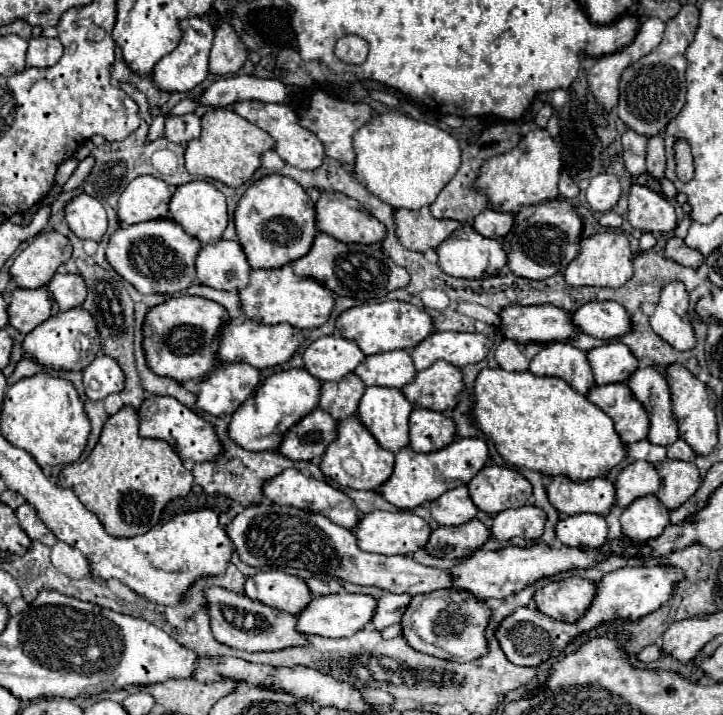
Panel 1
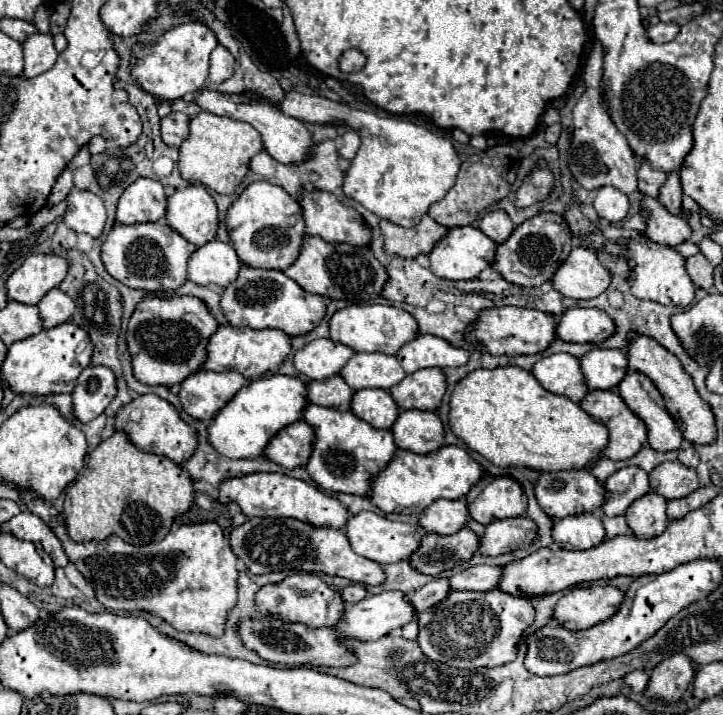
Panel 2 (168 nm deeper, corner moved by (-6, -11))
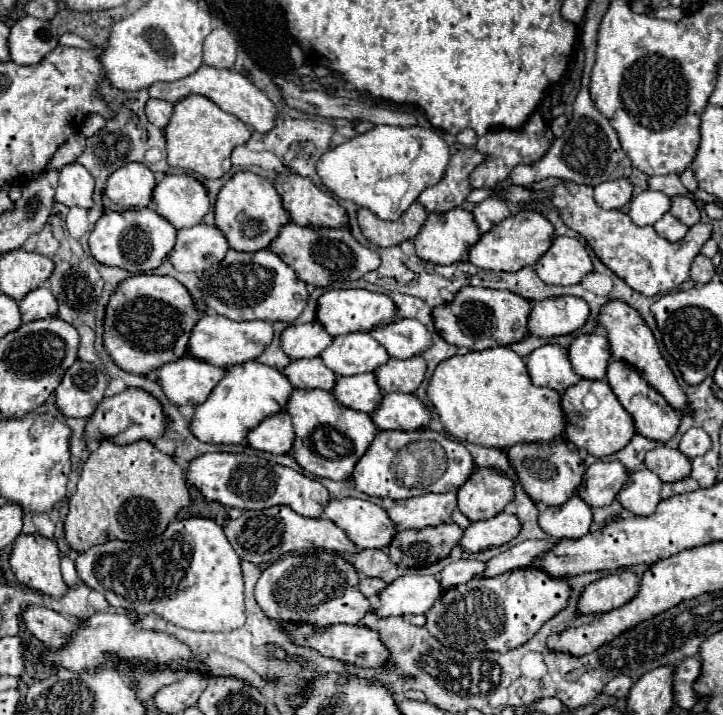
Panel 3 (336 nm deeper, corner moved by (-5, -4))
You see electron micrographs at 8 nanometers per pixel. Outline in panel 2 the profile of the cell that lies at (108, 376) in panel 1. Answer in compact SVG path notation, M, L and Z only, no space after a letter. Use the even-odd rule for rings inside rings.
M88 365L72 391L72 413L82 423L96 419L116 397L116 377L108 367Z

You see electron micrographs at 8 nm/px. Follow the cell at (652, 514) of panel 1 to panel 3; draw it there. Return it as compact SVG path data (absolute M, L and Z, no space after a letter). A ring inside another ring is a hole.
M639 470L629 476L619 492L621 506L635 516L651 516L661 502L661 480L651 470Z

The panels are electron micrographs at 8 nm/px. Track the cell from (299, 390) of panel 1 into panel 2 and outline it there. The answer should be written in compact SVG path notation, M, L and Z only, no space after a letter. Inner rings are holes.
M270 375L244 385L208 423L208 441L230 459L254 459L264 453L268 441L286 425L300 421L306 407L306 383L298 377Z

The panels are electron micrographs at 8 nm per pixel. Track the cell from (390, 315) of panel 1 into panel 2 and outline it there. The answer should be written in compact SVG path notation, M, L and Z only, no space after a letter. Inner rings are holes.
M348 305L344 309L338 309L330 317L330 339L348 345L356 353L380 351L380 353L396 355L400 347L410 339L414 339L416 335L418 335L418 327L412 315L392 305Z

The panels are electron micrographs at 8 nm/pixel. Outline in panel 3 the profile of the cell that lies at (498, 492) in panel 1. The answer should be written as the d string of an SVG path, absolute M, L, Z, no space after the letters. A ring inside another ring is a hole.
M475 468L459 488L459 510L471 520L489 520L513 502L515 490L511 478L493 468Z

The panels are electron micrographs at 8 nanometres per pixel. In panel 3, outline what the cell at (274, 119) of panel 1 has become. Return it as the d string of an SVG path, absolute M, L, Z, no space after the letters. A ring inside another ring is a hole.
M201 66L195 74L183 78L183 80L175 80L175 82L163 82L163 84L153 84L149 88L149 96L157 98L157 100L167 100L171 104L177 104L179 100L185 100L187 96L205 96L209 100L213 100L221 110L235 114L237 118L241 118L247 126L251 126L253 130L265 134L271 128L275 128L275 122L279 118L277 114L277 106L245 76L241 76L239 72L233 70L219 70L219 68L207 68Z

